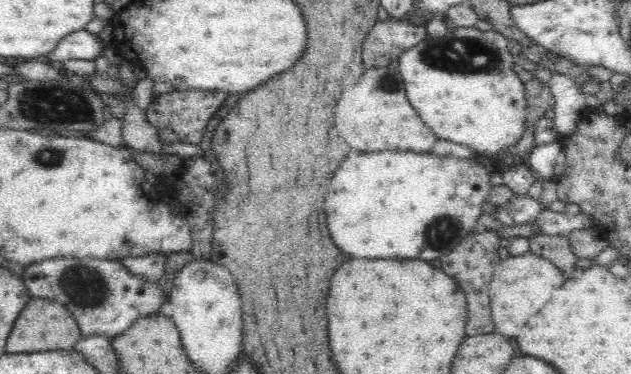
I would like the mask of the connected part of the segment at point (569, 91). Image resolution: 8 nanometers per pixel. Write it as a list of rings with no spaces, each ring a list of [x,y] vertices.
[[[552,70],[548,84],[556,101],[553,109],[554,117],[551,121],[563,140],[577,129],[578,121],[587,107],[585,94],[581,92],[581,87],[571,76],[557,73],[555,70]]]

